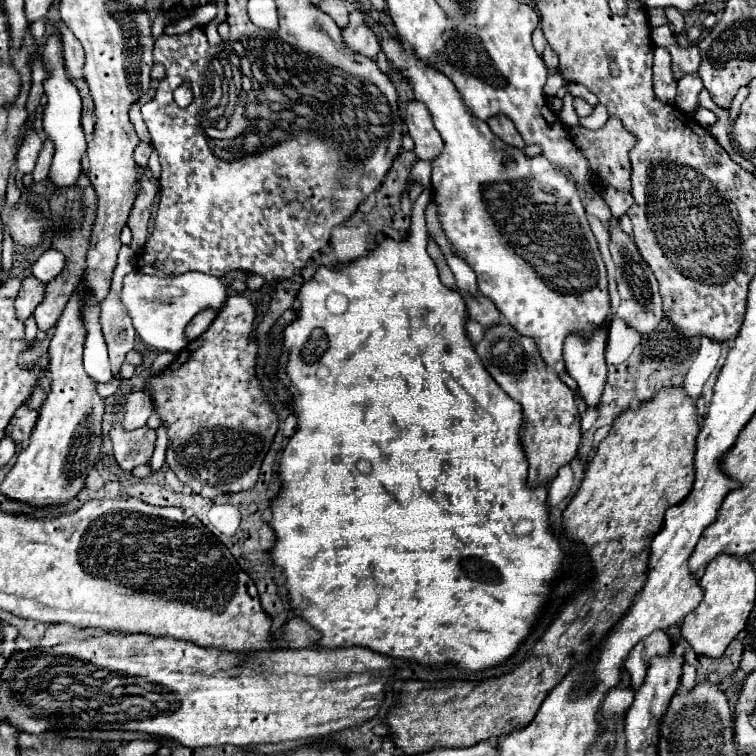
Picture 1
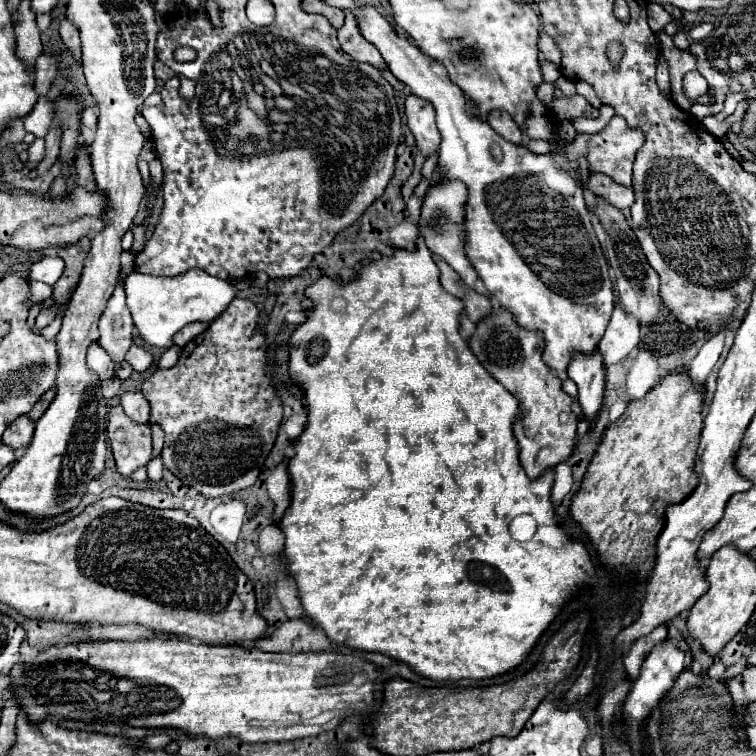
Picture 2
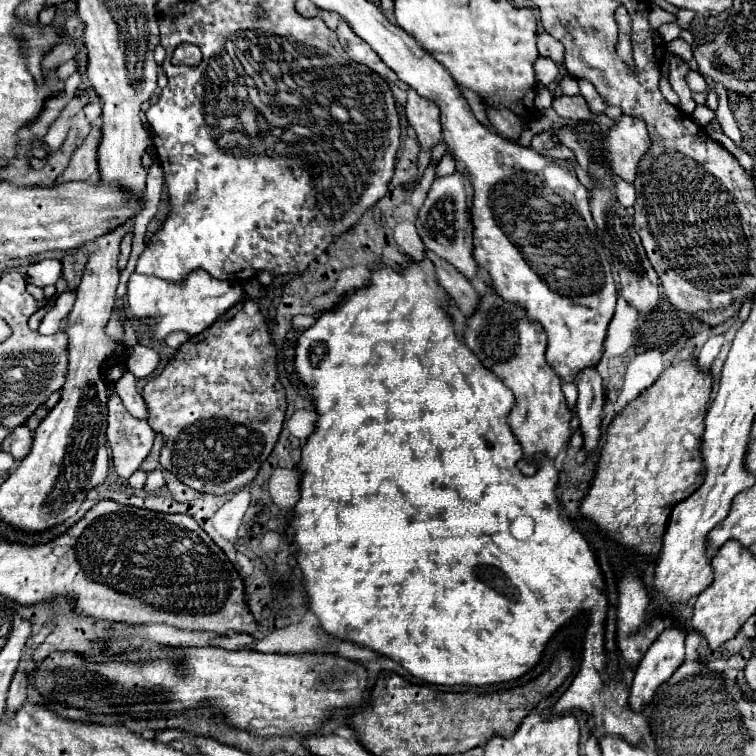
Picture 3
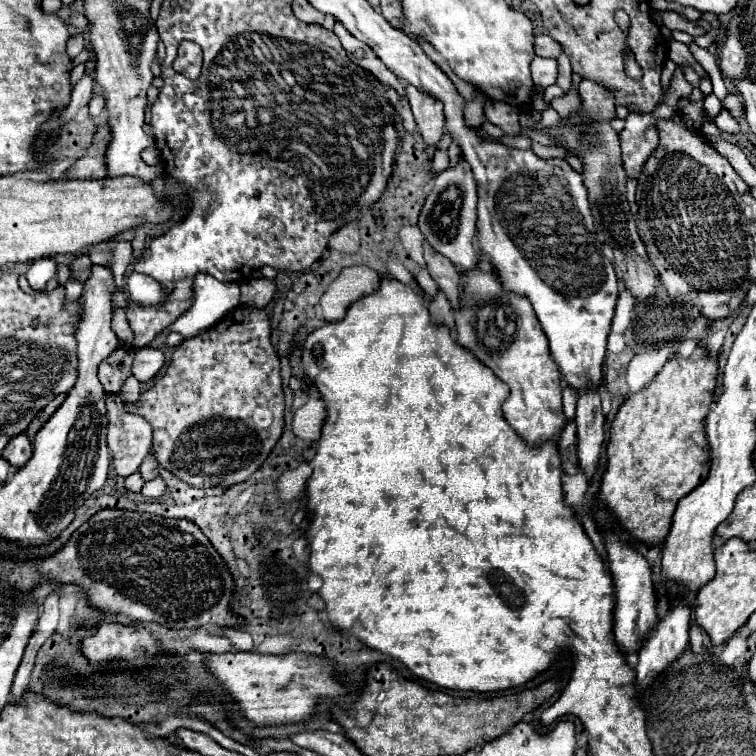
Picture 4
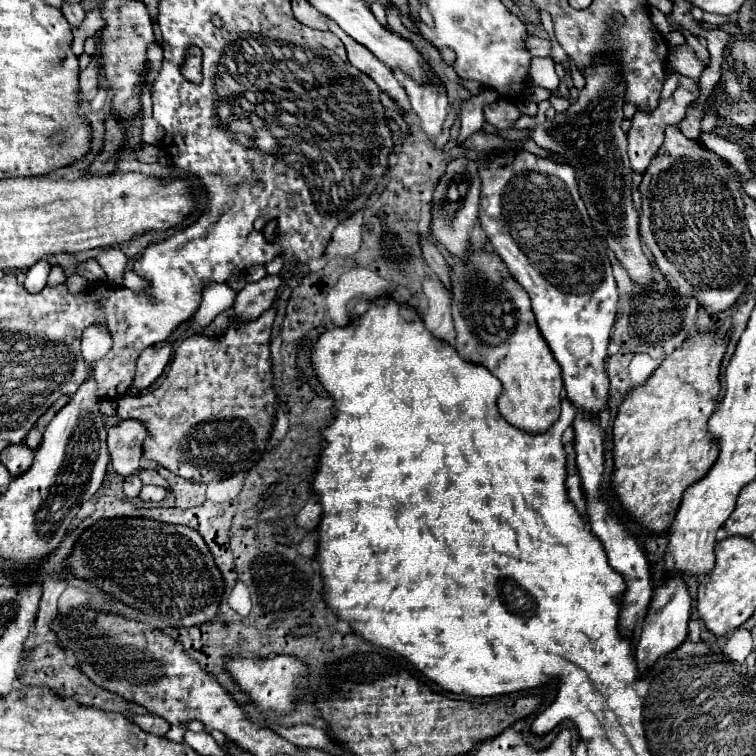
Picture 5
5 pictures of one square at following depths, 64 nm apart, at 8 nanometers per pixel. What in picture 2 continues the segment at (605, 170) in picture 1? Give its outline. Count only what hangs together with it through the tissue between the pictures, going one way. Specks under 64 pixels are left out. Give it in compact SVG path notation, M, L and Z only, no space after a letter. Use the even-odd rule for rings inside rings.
M614 116L610 120L610 124L598 134L576 134L574 142L568 144L568 160L572 166L568 172L572 176L573 161L577 160L578 156L586 156L592 172L602 172L602 174L610 176L616 184L630 188L634 154L642 144L644 144L644 136L640 136L640 132L636 132L634 128L628 128L628 124L622 120L622 116Z

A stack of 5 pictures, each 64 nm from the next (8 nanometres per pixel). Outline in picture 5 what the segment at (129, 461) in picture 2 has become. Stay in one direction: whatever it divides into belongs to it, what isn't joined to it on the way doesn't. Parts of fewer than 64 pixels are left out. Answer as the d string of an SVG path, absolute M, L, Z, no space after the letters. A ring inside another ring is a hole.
M120 420L120 424L108 428L108 450L120 476L130 476L140 468L146 438L148 428L140 420Z

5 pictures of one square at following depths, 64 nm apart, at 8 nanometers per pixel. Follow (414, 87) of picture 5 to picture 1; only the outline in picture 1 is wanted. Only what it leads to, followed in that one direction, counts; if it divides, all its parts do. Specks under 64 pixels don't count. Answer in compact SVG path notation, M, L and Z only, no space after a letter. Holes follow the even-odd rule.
M410 102L408 112L408 134L414 140L414 152L420 160L436 160L444 150L444 140L432 124L432 116L422 102Z

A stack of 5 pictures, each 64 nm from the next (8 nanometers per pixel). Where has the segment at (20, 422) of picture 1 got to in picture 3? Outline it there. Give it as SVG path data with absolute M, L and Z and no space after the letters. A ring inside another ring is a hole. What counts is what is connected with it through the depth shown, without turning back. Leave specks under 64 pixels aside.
M26 424L16 426L2 442L2 450L10 452L14 458L24 458L28 454L28 448L32 446L32 432Z

